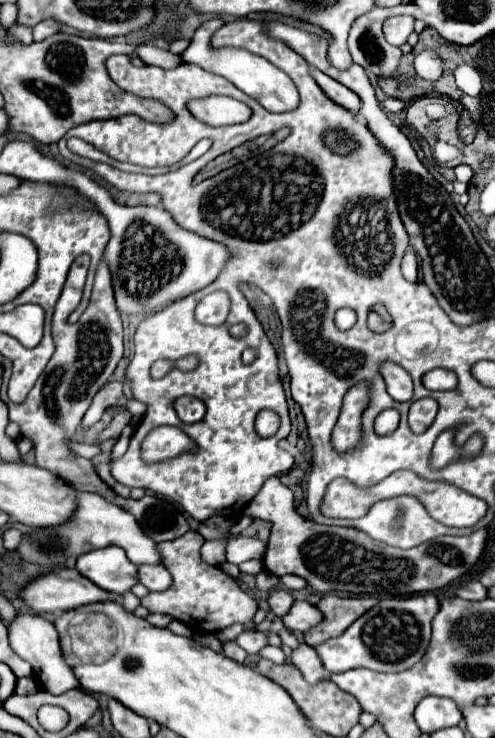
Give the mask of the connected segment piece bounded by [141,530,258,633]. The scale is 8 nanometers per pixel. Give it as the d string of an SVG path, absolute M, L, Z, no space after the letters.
M190 530L173 541L159 543L163 565L173 575L173 585L163 593L149 593L141 599L141 605L145 605L151 613L171 615L177 621L183 621L185 625L195 629L197 633L219 631L233 623L241 623L247 631L255 631L253 617L258 610L256 600L220 567L202 560L200 548L204 542L204 538L197 531Z

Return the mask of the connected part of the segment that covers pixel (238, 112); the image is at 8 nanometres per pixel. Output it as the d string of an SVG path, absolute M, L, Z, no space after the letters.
M209 95L203 99L191 99L187 103L191 115L207 125L235 125L245 123L251 117L251 109L233 97Z

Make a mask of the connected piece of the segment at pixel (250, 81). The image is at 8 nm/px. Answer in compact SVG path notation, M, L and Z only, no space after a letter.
M211 19L207 23L203 23L195 35L193 35L193 45L189 43L189 47L182 54L184 62L196 64L203 69L225 77L227 81L231 81L237 89L241 89L243 93L247 93L249 97L253 97L255 101L259 101L267 111L271 113L283 113L283 111L291 111L299 105L299 93L293 85L293 81L287 77L287 73L283 73L279 67L275 67L273 63L269 63L265 57L255 55L247 49L235 49L235 47L223 47L223 54L219 54L218 49L213 45L210 46L210 40L213 33L223 25L221 19Z

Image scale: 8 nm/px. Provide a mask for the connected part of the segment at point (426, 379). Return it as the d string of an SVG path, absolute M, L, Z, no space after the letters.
M433 369L423 375L423 385L431 391L455 389L455 373L447 369Z

